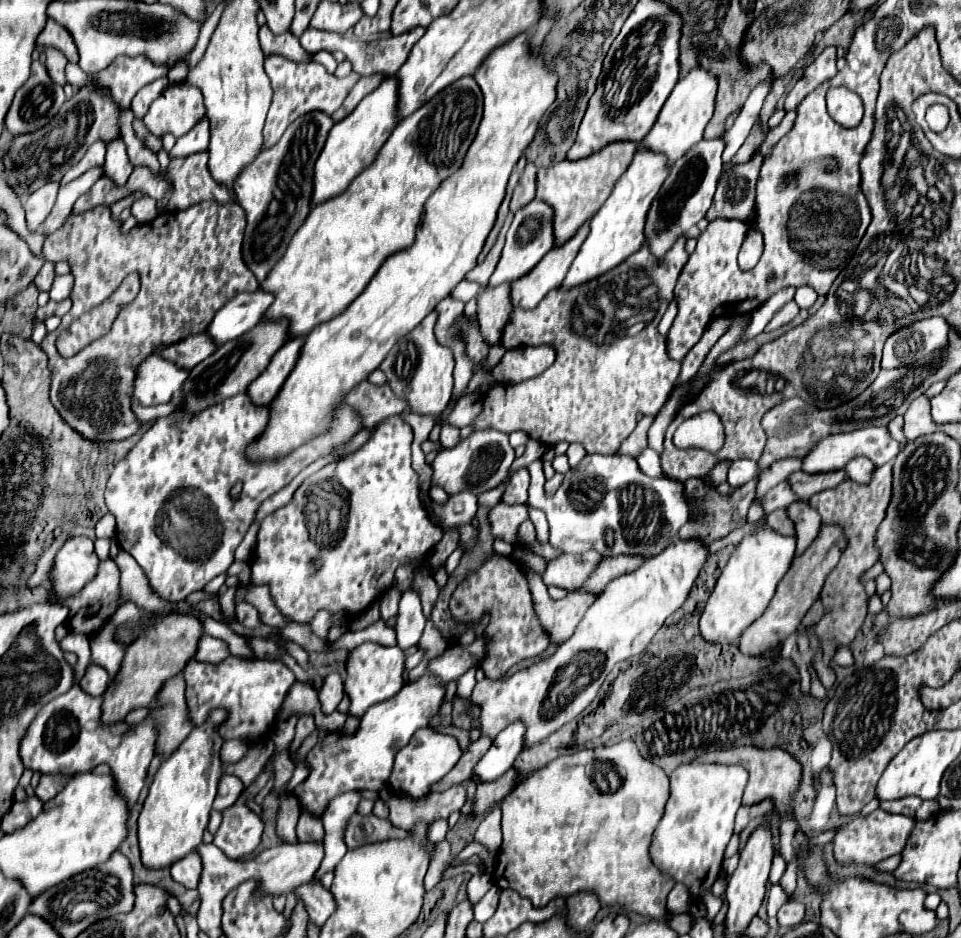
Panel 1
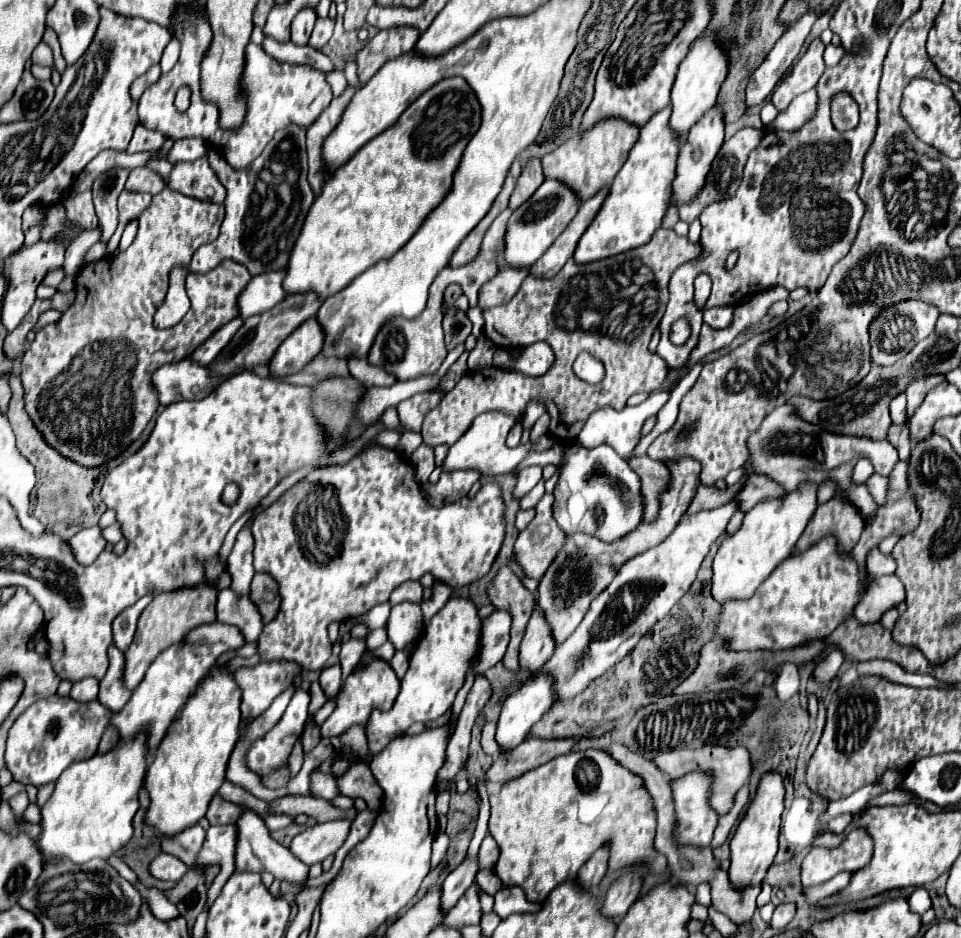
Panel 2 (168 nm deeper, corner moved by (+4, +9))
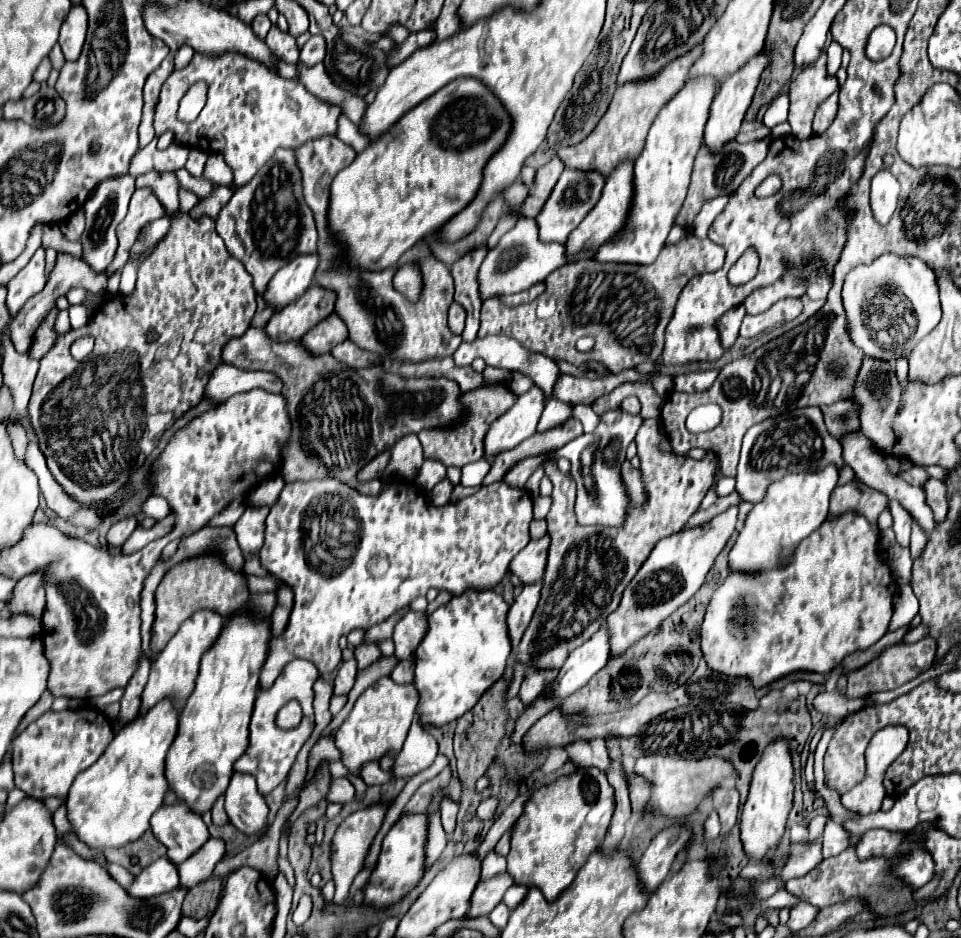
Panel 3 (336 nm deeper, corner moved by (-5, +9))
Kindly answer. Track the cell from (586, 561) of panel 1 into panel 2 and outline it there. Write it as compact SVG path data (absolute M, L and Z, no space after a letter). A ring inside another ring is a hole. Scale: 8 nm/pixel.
M543 495L535 507L533 521L519 533L513 547L513 559L531 579L543 577L547 565L551 565L551 557L555 557L559 545L563 545L565 533L553 519L553 501L553 495Z

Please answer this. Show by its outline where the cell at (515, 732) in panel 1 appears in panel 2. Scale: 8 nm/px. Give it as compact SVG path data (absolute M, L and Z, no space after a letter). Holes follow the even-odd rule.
M539 673L529 679L515 695L503 703L503 711L497 725L497 743L501 749L511 749L519 745L531 727L543 717L543 713L553 705L553 679L551 673Z

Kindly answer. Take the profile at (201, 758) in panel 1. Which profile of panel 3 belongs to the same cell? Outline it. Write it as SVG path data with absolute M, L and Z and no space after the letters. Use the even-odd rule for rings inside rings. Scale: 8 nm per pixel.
M234 613L224 631L202 657L196 689L178 717L178 733L166 755L166 779L178 801L198 815L212 809L228 787L234 763L248 747L248 725L258 695L260 667L268 653L268 621L256 621L248 613Z

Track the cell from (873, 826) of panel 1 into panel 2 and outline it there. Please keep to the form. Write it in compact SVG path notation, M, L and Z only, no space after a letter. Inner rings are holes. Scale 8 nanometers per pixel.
M851 831L839 847L815 847L801 863L801 885L819 885L841 871L859 871L871 861L871 839L867 833Z

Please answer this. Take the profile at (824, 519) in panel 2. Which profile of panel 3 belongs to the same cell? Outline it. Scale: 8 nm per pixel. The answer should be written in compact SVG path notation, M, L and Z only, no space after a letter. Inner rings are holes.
M852 481L844 487L836 487L830 497L830 513L828 519L836 519L846 511L854 511L864 515L872 525L876 525L876 517L888 507L888 497L864 483Z

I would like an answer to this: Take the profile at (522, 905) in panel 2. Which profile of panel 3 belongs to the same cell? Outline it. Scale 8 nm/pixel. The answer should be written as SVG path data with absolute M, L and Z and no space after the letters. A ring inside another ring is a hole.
M512 885L512 887L506 891L506 895L504 895L504 903L508 905L510 911L514 911L514 909L524 901L526 895L528 895L528 887L524 887L524 885Z

